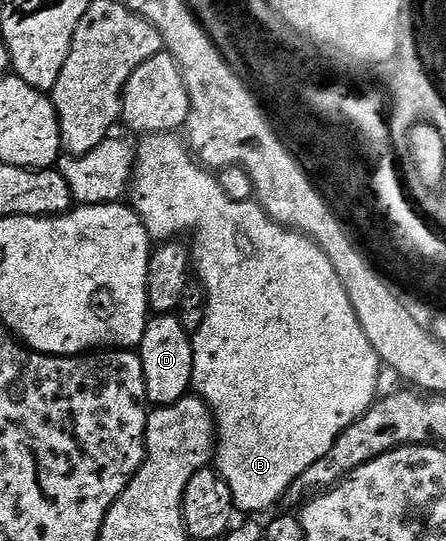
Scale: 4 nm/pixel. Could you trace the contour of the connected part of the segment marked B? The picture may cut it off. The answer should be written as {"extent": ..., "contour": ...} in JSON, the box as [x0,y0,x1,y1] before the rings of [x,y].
{"extent":[131,133,383,512],"contour":[[[166,133],[163,135],[147,135],[140,141],[141,144],[136,144],[135,147],[135,166],[133,168],[133,178],[131,180],[131,206],[137,215],[143,221],[143,225],[149,230],[149,238],[153,241],[173,241],[178,237],[185,237],[188,231],[193,231],[197,227],[197,232],[193,235],[193,243],[191,242],[191,267],[201,280],[200,286],[205,293],[205,304],[207,305],[207,317],[203,321],[203,325],[199,325],[197,331],[192,332],[191,338],[193,340],[193,386],[192,390],[196,392],[202,401],[209,406],[209,411],[213,415],[213,421],[217,429],[217,446],[215,448],[215,470],[218,475],[221,475],[227,481],[227,485],[231,489],[231,497],[233,498],[233,506],[240,512],[243,511],[265,511],[268,507],[273,507],[276,503],[280,504],[285,497],[285,491],[292,485],[292,483],[301,476],[307,469],[311,469],[311,465],[315,465],[315,461],[319,461],[323,457],[327,457],[327,453],[335,445],[335,441],[342,435],[356,419],[361,418],[370,407],[373,406],[375,400],[378,398],[377,392],[377,378],[383,372],[383,364],[380,357],[375,353],[375,349],[371,349],[371,341],[367,341],[367,333],[363,333],[363,325],[359,325],[359,317],[355,317],[355,309],[351,305],[351,301],[347,297],[347,293],[343,289],[343,285],[339,281],[339,277],[335,273],[335,269],[331,265],[331,261],[327,261],[327,257],[321,251],[313,240],[308,239],[307,236],[302,235],[299,231],[294,231],[288,227],[283,227],[270,217],[269,214],[262,209],[261,204],[256,201],[244,203],[243,201],[231,201],[231,197],[227,197],[227,193],[223,193],[218,176],[212,170],[206,169],[197,162],[192,151],[184,142],[177,140],[178,136],[173,133]]]}

